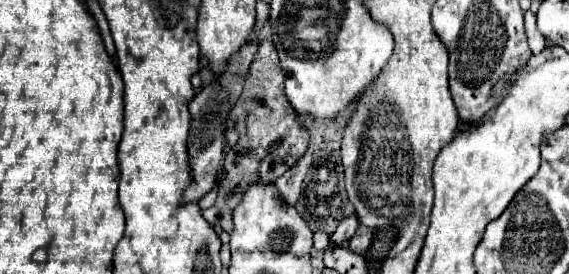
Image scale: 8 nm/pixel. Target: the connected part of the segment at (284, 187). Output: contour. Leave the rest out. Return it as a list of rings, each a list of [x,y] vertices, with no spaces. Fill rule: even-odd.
[[[307,150],[297,162],[295,166],[291,166],[283,176],[279,176],[275,180],[277,184],[277,190],[279,190],[279,196],[285,200],[285,202],[291,202],[295,204],[299,194],[301,194],[301,186],[303,186],[303,178],[311,166],[311,150]]]

